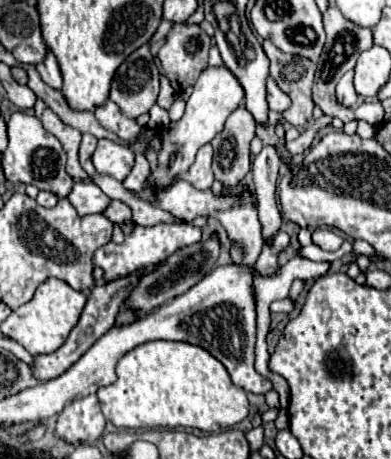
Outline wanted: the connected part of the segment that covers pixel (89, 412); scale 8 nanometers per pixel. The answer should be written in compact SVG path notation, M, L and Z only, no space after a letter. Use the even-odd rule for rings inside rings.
M96 395L72 401L60 415L54 427L54 437L64 443L94 443L104 433L106 419Z

